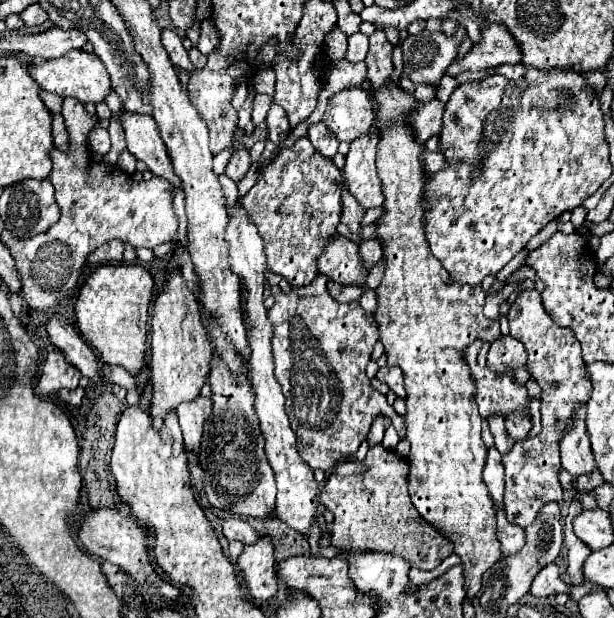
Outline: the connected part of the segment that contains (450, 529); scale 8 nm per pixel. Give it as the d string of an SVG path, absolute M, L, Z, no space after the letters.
M374 32L370 36L370 50L366 56L368 66L368 80L372 84L374 100L378 104L376 112L382 120L392 120L392 126L382 130L382 140L378 144L378 176L382 180L382 192L384 192L384 214L374 222L378 226L378 232L374 238L378 238L384 246L384 260L386 270L380 286L376 288L378 294L378 340L384 344L384 352L390 366L400 366L404 372L404 388L406 388L406 440L410 442L410 478L408 478L408 492L414 508L418 514L432 526L436 526L450 542L454 544L454 554L460 556L460 562L464 566L466 576L466 598L474 598L480 590L482 574L502 556L500 542L496 540L496 510L494 502L490 498L490 492L482 480L482 470L486 464L488 450L484 442L480 440L480 414L478 404L474 400L476 388L468 374L468 366L464 364L464 348L472 344L474 340L481 339L483 342L492 343L501 335L499 322L486 318L482 314L486 292L480 284L458 284L452 280L452 276L442 268L442 264L434 258L434 254L428 248L428 242L424 238L422 228L422 188L426 184L422 164L420 164L420 152L422 144L418 144L412 136L412 130L404 124L404 114L418 104L418 100L404 90L400 90L398 82L386 84L390 78L394 66L392 66L392 44L388 42L384 32Z

